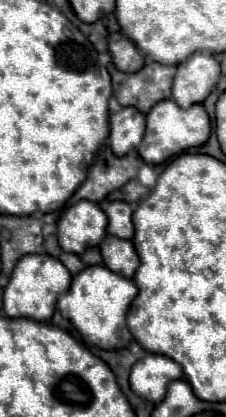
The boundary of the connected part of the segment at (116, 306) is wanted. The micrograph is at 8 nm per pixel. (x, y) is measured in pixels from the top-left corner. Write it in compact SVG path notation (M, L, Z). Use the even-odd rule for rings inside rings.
M94 265L86 267L72 279L70 289L62 297L58 297L58 309L62 317L78 329L85 343L106 351L116 351L130 345L132 341L132 335L126 327L126 311L136 293L138 287L134 285L134 281L118 273L110 273L110 269L106 269L104 265Z

